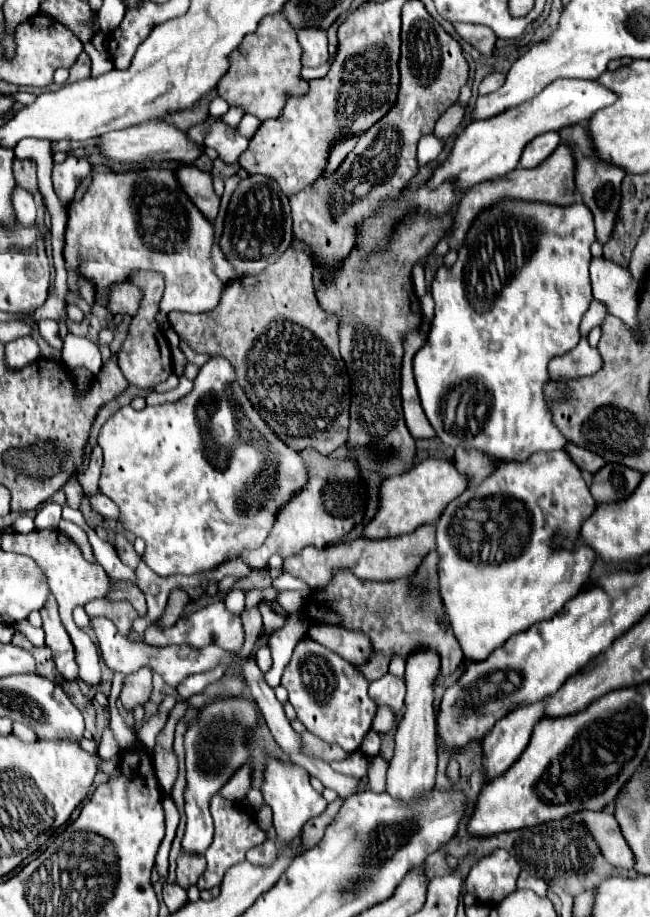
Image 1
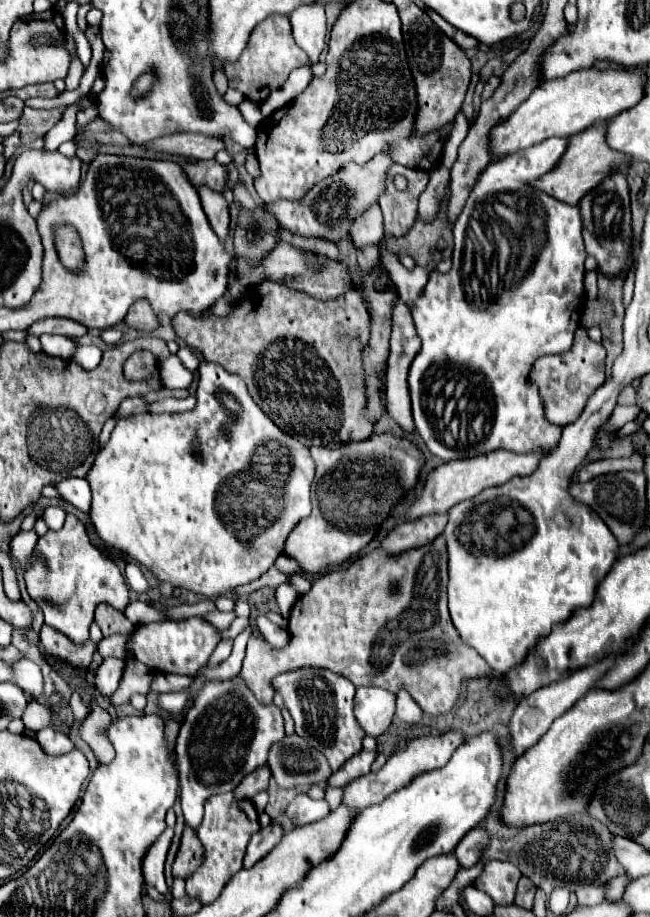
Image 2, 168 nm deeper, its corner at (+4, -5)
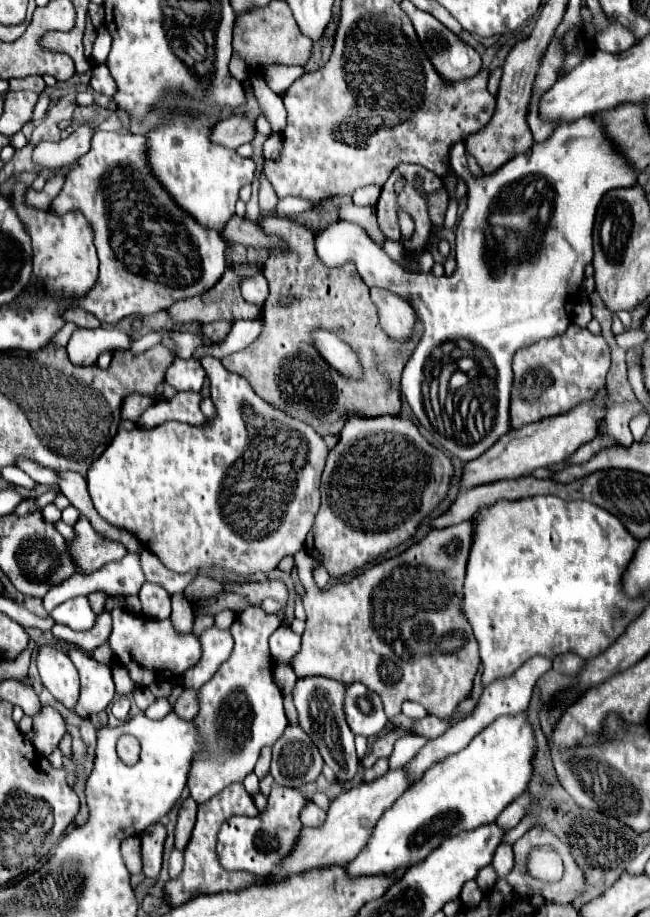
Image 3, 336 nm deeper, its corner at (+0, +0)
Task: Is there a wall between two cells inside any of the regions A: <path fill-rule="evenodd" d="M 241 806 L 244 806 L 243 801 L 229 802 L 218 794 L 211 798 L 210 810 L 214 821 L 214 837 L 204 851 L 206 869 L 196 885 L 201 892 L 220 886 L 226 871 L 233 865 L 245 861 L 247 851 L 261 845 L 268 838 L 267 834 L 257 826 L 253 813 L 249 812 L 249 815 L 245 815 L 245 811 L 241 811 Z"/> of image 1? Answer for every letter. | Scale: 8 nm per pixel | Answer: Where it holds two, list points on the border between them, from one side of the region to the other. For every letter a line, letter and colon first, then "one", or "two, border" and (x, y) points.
A: one

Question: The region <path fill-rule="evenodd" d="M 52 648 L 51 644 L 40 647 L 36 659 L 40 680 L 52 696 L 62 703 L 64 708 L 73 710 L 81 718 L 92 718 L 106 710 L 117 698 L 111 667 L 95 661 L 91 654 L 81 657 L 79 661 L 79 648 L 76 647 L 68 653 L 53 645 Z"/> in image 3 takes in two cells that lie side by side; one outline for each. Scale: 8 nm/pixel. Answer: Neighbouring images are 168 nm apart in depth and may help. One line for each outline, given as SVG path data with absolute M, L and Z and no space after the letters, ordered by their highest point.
M48 644L38 650L36 659L40 680L46 689L64 705L74 710L80 696L80 677L67 653Z
M73 647L67 654L80 677L80 696L73 711L81 718L92 718L117 698L113 672L109 665L95 661L91 654L79 661L79 648Z

